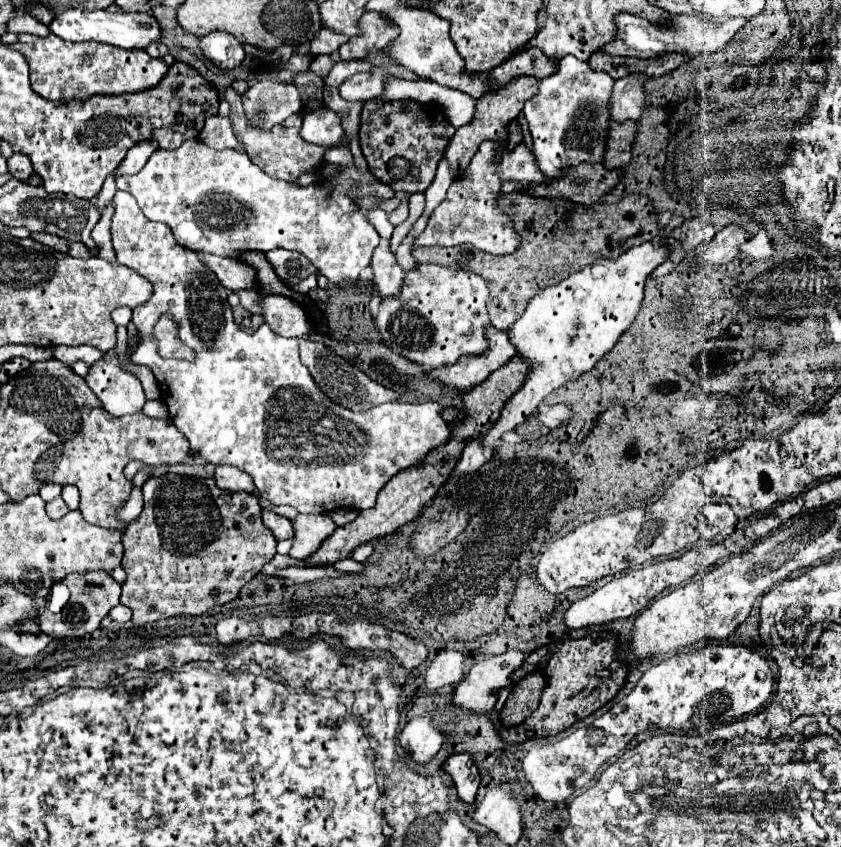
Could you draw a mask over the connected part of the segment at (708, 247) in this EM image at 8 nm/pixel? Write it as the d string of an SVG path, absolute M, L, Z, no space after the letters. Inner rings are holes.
M737 223L727 225L715 235L713 241L707 241L697 247L699 265L725 265L741 253L741 245L749 241L751 235Z

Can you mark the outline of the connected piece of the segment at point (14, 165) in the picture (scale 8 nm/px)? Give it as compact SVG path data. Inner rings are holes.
M13 153L13 157L7 161L7 167L9 167L9 173L19 181L27 181L29 175L33 173L33 163L29 161L29 157L21 153Z

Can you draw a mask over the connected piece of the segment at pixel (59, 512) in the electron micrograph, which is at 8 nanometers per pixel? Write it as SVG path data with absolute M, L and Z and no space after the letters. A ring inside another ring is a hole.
M57 497L57 499L53 499L53 501L47 503L47 515L51 519L61 519L67 513L69 513L69 507L65 505L65 501L61 497Z

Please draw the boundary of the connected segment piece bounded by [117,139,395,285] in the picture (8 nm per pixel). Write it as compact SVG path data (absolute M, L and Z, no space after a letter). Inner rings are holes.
M189 139L173 151L157 149L139 173L117 177L117 187L137 199L147 219L167 223L173 229L177 243L191 251L239 259L247 251L267 253L283 247L303 253L317 267L317 271L335 285L341 281L359 279L359 273L369 265L373 249L379 245L379 233L369 223L367 213L371 209L379 209L381 201L395 197L391 187L381 183L369 169L359 169L355 163L349 167L337 165L331 179L301 187L297 183L269 177L249 159L243 149L215 151L201 139ZM353 185L359 187L359 195L351 191Z

